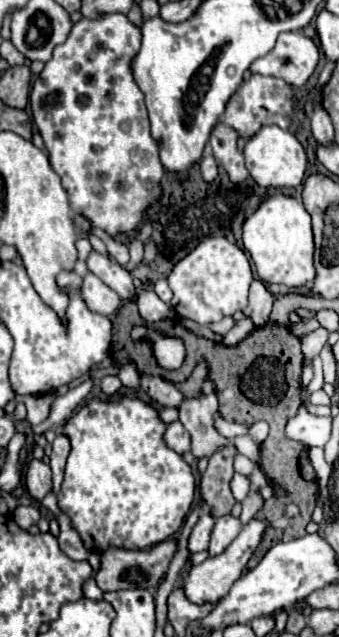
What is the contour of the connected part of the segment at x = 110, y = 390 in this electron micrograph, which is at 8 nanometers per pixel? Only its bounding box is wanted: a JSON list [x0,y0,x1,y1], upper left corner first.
[102,376,122,396]

